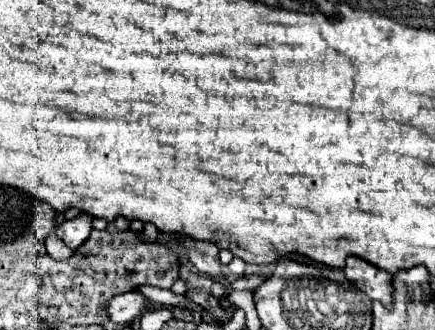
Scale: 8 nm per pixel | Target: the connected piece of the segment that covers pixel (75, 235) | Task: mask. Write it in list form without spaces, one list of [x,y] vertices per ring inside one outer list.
[[[80,213],[74,219],[66,219],[62,225],[56,227],[56,235],[70,247],[76,249],[80,247],[92,231],[92,217],[86,213]]]

